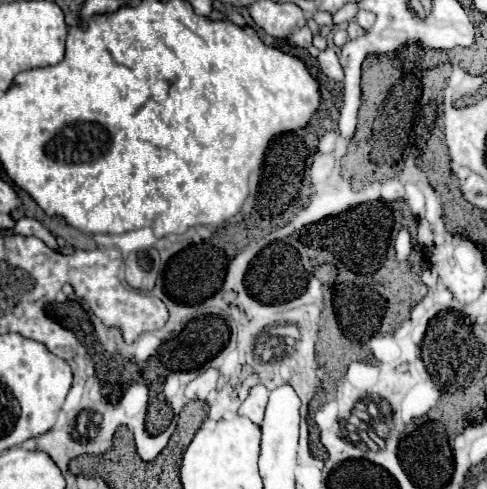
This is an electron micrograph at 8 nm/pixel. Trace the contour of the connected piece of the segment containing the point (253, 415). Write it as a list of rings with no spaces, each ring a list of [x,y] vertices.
[[[258,383],[258,385],[254,385],[250,389],[250,393],[244,399],[244,403],[240,405],[238,413],[244,415],[244,417],[248,417],[248,419],[252,419],[254,423],[260,423],[262,417],[264,417],[266,403],[268,403],[268,389],[262,383]]]

